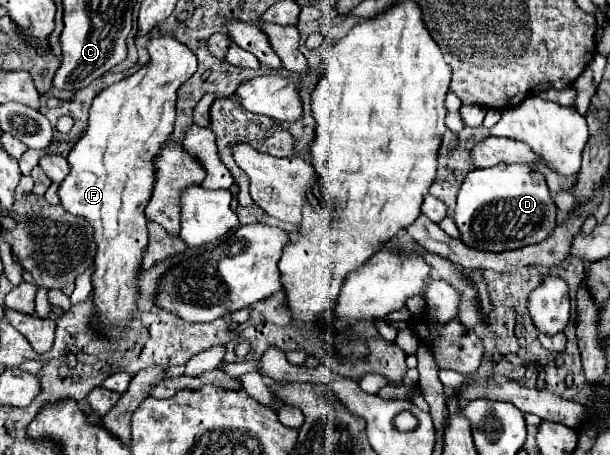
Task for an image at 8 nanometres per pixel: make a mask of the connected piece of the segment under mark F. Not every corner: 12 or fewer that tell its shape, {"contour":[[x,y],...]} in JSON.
{"contour":[[175,37],[103,89],[61,205],[91,223],[93,327],[135,313],[155,157],[197,59]]}

